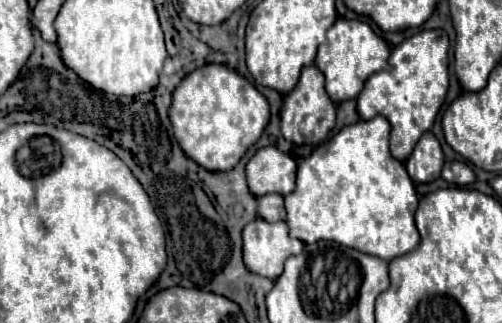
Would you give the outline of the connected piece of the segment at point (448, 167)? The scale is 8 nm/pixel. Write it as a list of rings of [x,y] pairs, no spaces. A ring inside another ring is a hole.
[[[446,161],[444,163],[444,169],[442,169],[442,179],[446,179],[450,185],[458,185],[458,187],[464,187],[464,185],[470,185],[476,181],[476,175],[474,171],[462,163],[462,161]]]

